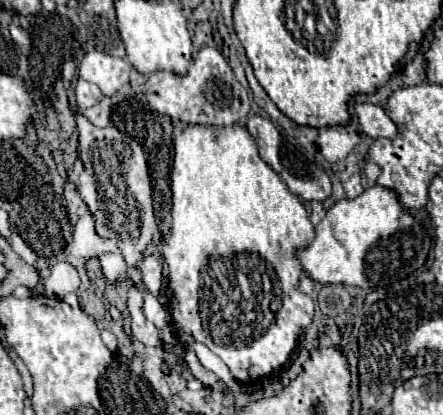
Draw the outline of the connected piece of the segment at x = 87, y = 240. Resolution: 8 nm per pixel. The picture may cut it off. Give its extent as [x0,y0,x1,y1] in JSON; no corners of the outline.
[73,213,119,259]

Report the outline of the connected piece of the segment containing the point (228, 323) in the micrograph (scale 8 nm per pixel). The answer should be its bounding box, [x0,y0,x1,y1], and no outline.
[160,125,315,383]

